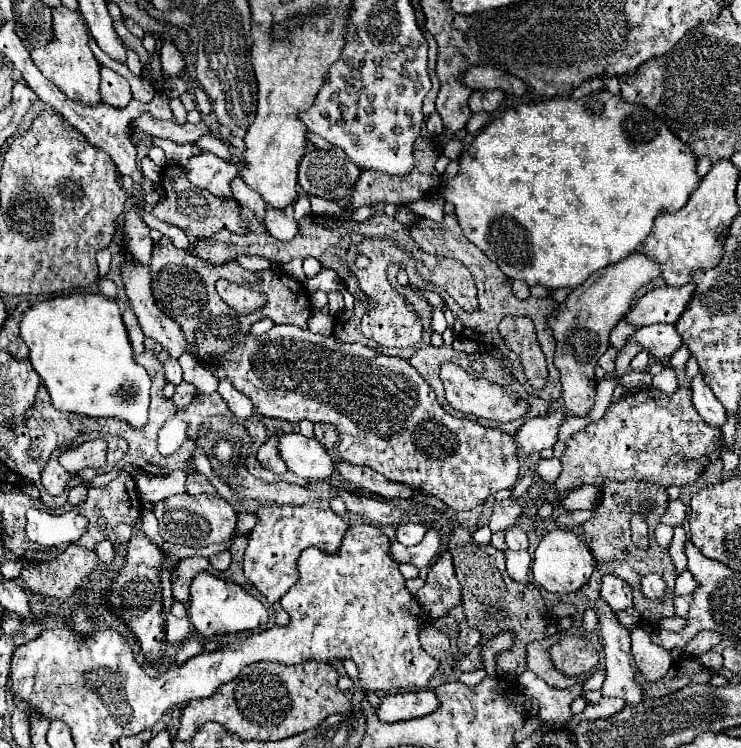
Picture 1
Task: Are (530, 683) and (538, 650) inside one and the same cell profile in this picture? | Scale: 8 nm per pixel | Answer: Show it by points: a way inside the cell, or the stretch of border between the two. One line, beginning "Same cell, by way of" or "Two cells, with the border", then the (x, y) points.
Two cells, with the border (528, 670), (538, 675), (549, 687), (555, 689), (566, 689), (577, 683), (585, 682)

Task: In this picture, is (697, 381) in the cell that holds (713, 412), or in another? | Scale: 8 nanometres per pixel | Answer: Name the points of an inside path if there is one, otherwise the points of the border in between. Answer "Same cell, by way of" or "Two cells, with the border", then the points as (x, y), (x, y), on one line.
Same cell, by way of (705, 413)

